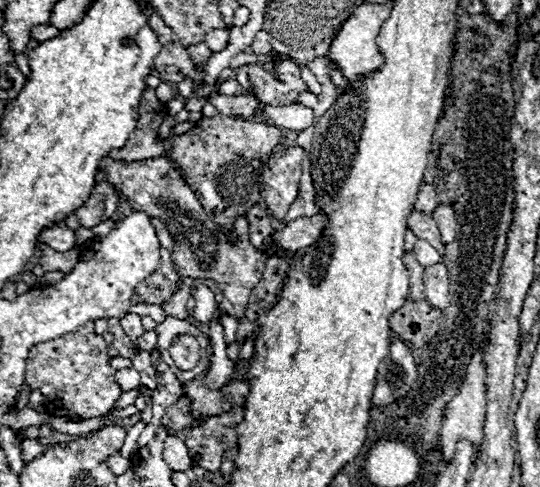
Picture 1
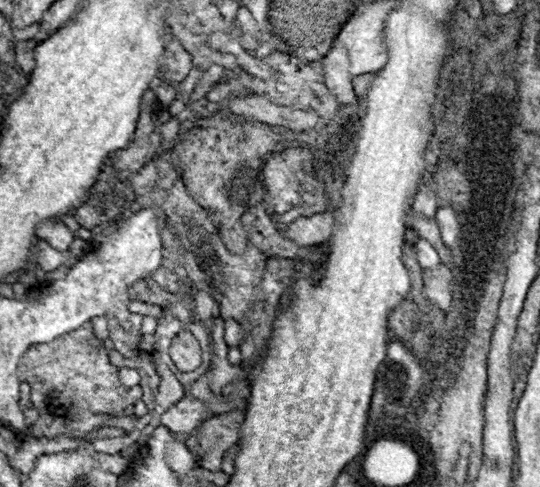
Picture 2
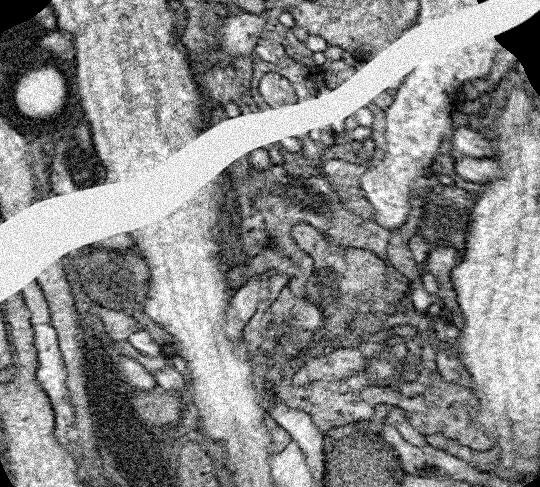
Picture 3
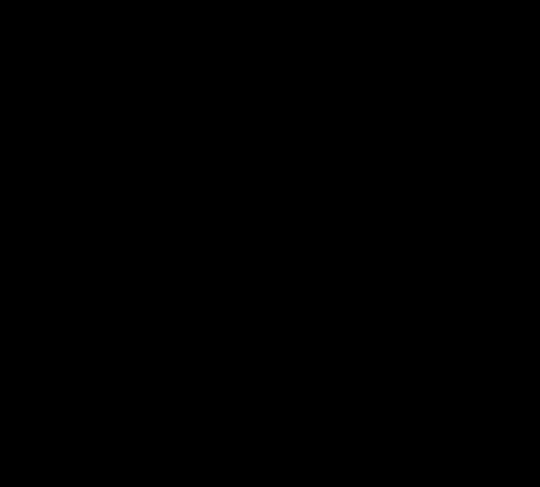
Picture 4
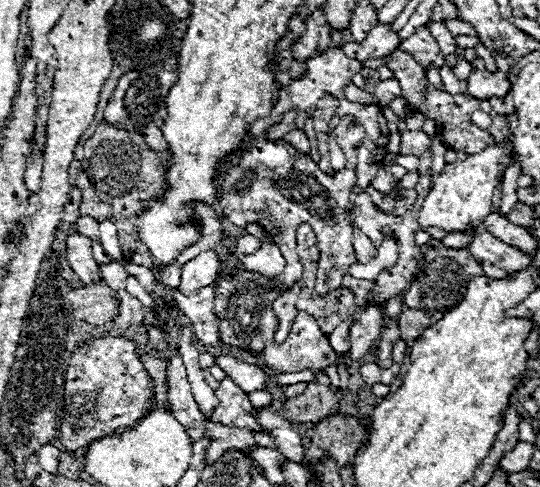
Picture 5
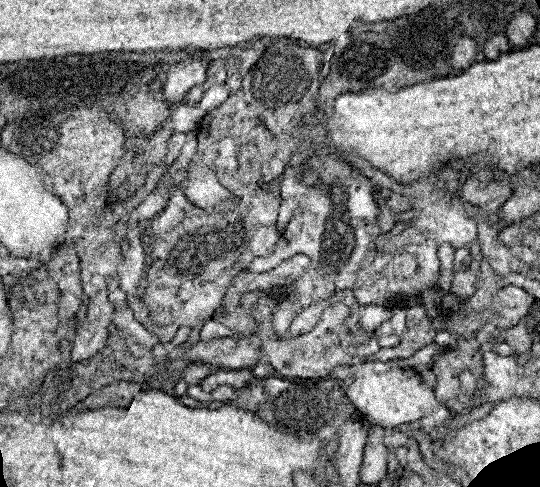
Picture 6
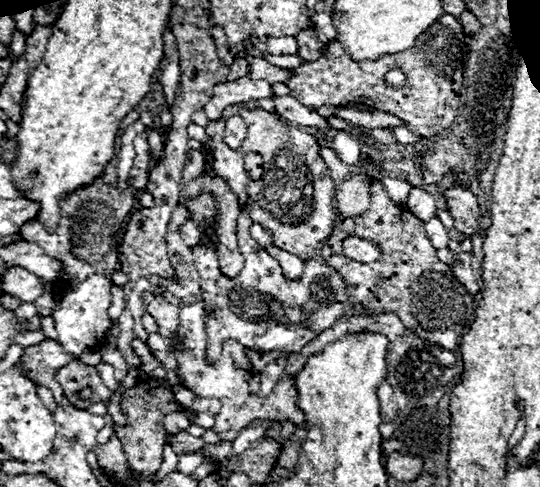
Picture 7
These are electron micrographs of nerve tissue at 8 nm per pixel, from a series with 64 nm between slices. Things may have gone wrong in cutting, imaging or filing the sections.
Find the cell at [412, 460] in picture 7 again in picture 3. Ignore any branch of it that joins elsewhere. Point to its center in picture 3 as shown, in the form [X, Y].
[60, 43]

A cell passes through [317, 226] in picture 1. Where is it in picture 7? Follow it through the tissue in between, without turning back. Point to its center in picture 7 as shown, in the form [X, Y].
[354, 197]

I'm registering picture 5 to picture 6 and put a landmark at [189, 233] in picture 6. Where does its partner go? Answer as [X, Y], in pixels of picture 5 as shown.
[223, 307]

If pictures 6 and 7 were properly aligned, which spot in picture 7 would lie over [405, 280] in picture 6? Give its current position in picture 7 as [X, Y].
[194, 359]

